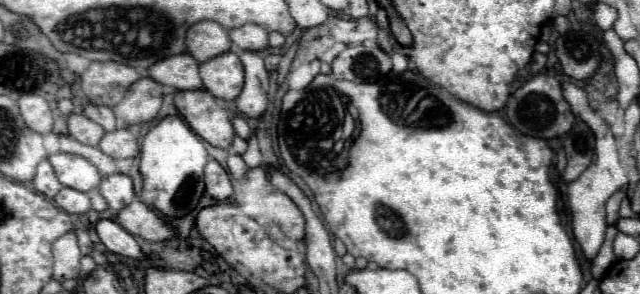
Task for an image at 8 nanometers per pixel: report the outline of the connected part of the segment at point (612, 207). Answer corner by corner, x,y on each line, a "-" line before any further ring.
618,191
614,193
608,203
606,203
606,211
608,211
608,223
616,223
618,221
618,209
620,209
620,201
624,199
624,191

